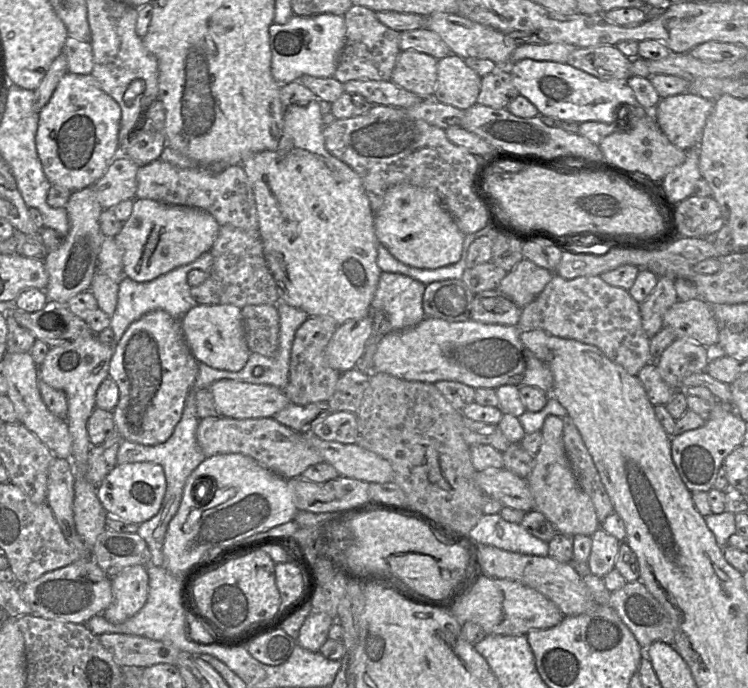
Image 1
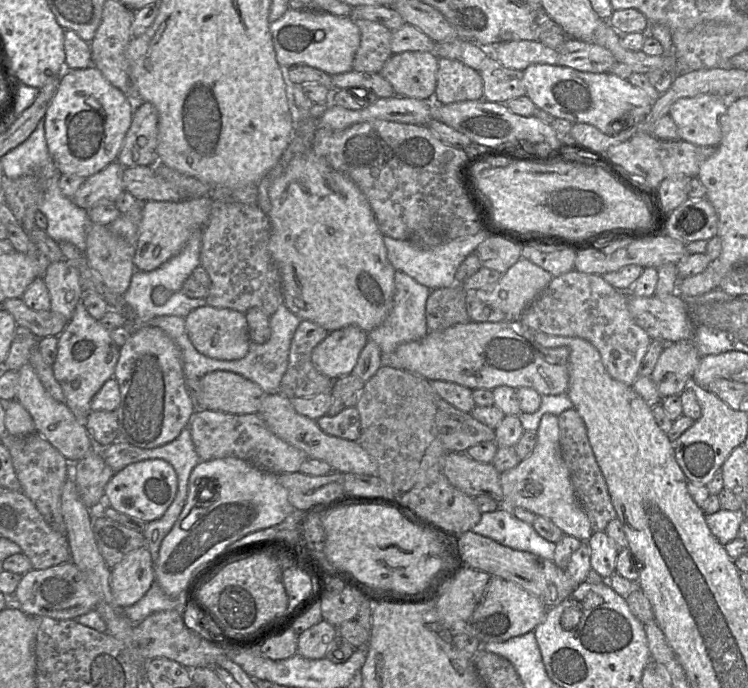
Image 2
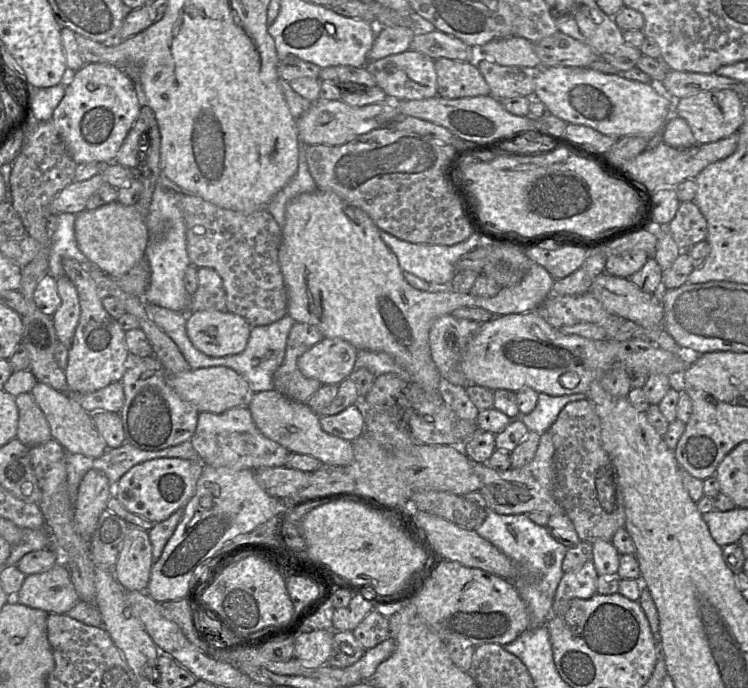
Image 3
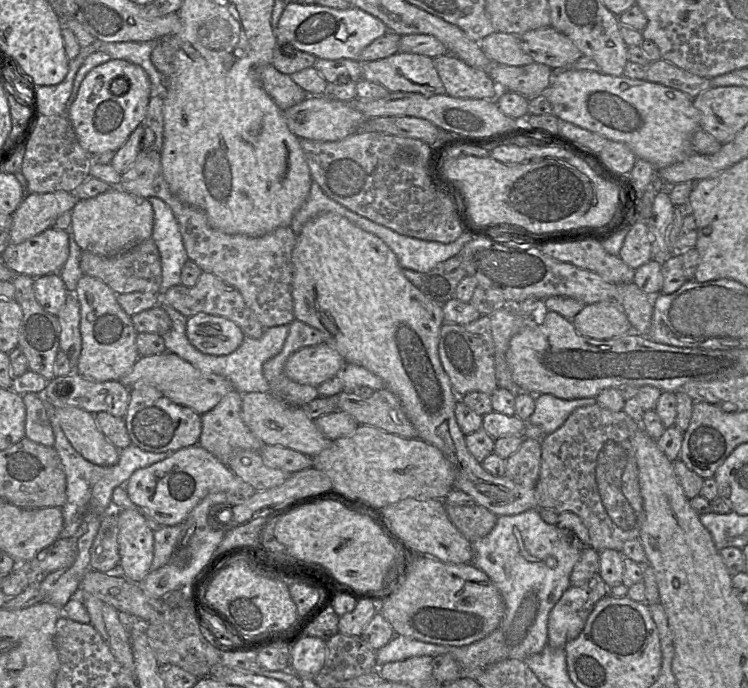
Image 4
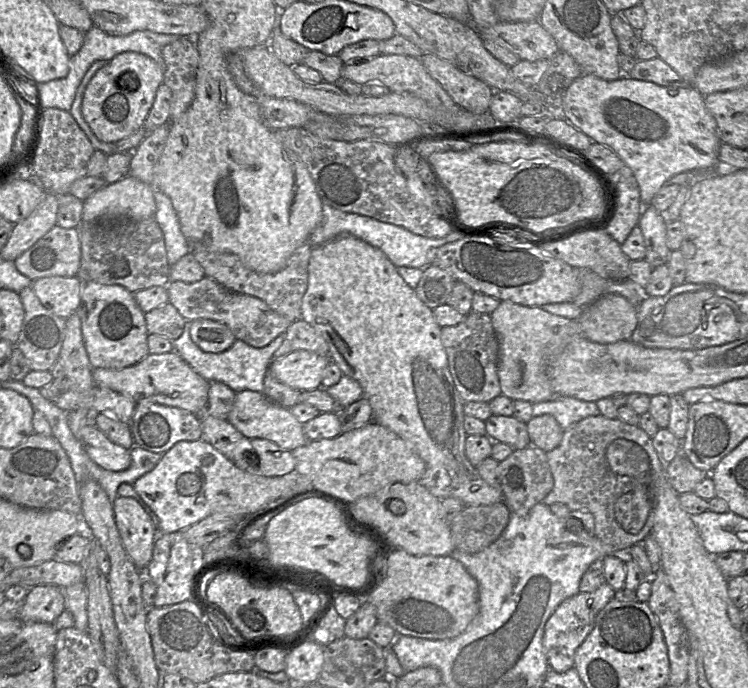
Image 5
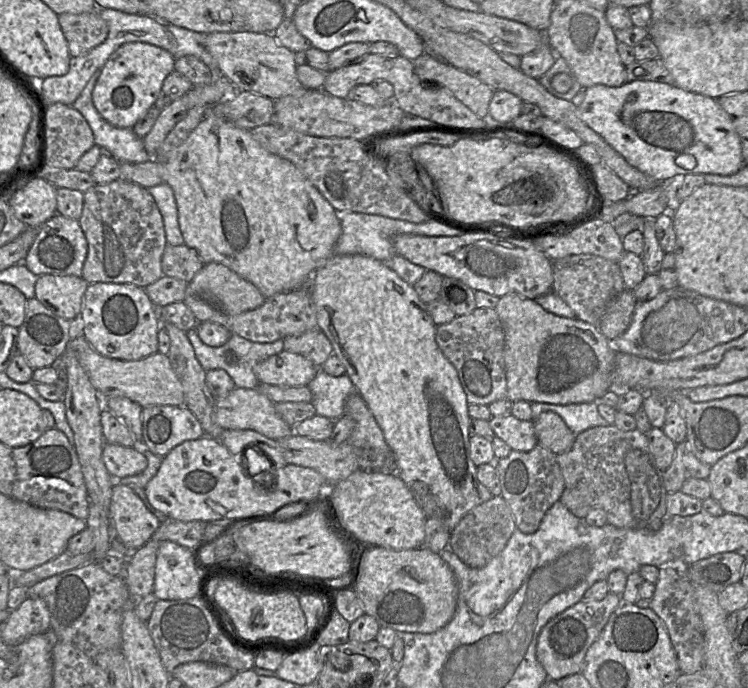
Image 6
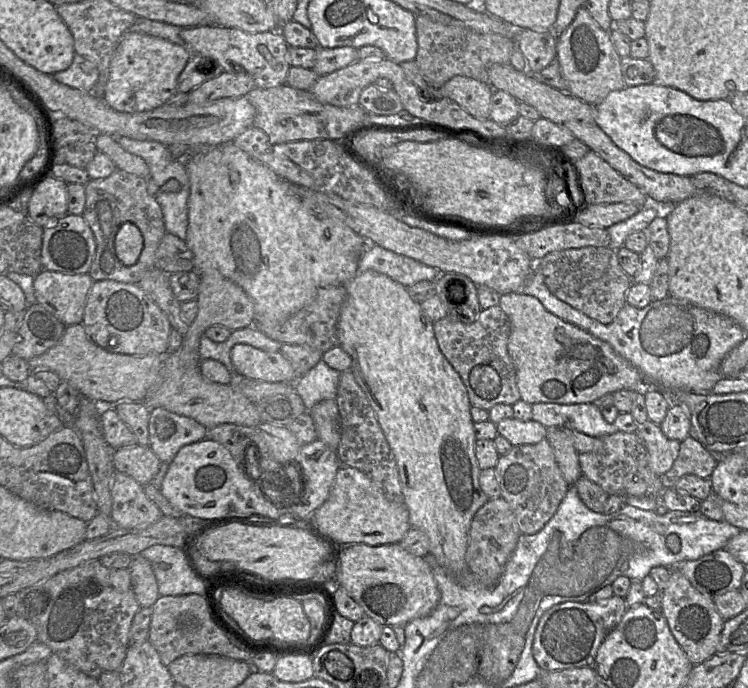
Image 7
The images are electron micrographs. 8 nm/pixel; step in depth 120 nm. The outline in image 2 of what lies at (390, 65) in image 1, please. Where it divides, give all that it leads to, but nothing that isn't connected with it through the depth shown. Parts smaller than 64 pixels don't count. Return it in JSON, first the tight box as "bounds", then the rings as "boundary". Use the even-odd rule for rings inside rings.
{"bounds":[353,19,392,73],"boundary":[[[363,19],[354,20],[360,29],[361,41],[353,60],[356,72],[379,73],[391,51],[392,31],[385,26]]]}

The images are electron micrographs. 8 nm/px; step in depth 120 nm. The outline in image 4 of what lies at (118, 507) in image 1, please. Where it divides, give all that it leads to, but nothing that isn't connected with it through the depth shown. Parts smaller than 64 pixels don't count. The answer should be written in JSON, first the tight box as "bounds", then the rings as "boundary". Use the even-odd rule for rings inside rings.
{"bounds":[125,444,256,526],"boundary":[[[196,444],[174,452],[168,458],[136,470],[125,484],[130,500],[148,511],[161,526],[183,523],[208,494],[226,492],[237,498],[250,498],[256,490],[239,478],[214,455]]]}

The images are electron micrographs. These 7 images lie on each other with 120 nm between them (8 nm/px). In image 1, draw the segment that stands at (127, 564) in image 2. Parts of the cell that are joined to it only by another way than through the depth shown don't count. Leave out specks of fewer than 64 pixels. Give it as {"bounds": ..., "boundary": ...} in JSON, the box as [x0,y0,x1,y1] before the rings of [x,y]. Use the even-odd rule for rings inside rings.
{"bounds":[101,565,148,623],"boundary":[[[133,565],[111,577],[112,602],[101,614],[111,623],[122,623],[135,615],[148,598],[147,567]]]}

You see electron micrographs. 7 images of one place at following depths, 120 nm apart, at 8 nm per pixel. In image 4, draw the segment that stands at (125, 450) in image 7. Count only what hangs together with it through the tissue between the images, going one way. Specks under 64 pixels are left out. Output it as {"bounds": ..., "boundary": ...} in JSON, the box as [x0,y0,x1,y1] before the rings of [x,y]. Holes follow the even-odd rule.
{"bounds":[56,408,119,466],"boundary":[[[81,408],[56,409],[60,426],[73,448],[87,461],[112,466],[119,461],[119,449],[99,429],[95,416]]]}

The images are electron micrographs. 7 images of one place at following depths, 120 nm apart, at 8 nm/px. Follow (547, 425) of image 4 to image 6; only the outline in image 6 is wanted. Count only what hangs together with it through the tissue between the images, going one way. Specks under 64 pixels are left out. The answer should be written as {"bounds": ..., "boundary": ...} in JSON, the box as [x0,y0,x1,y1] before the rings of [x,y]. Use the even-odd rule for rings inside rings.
{"bounds":[531,402,609,433],"boundary":[[[531,402],[532,418],[536,418],[541,412],[553,411],[565,422],[574,433],[595,427],[605,426],[609,423],[599,414],[596,402],[583,402],[572,404],[550,404]]]}

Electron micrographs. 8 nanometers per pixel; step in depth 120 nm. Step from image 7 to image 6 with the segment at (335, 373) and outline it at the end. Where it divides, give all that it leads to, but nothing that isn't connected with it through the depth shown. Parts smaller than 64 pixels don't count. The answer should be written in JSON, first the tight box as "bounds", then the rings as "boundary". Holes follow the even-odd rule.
{"bounds":[307,368,357,420],"boundary":[[[318,368],[314,379],[307,385],[312,393],[311,403],[316,414],[336,420],[344,414],[347,397],[357,392],[355,385],[345,373],[334,377]]]}

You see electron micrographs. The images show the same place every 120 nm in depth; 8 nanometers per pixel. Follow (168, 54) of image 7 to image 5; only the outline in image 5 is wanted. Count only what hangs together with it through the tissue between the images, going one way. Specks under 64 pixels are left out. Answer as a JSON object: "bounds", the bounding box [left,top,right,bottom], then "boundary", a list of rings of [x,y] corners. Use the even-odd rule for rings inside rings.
{"bounds":[82,52,163,143],"boundary":[[[137,52],[120,53],[90,80],[83,95],[82,116],[100,141],[117,143],[143,127],[163,79],[163,69],[150,57]]]}

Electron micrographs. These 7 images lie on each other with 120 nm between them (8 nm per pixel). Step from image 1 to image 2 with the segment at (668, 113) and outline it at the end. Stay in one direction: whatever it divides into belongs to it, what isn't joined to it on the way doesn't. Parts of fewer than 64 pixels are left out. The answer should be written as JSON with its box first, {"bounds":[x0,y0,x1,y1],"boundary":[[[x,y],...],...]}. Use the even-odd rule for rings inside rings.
{"bounds":[668,94,728,147],"boundary":[[[715,94],[680,98],[672,104],[668,115],[677,126],[680,140],[717,147],[722,137],[720,118],[728,103],[726,98]]]}

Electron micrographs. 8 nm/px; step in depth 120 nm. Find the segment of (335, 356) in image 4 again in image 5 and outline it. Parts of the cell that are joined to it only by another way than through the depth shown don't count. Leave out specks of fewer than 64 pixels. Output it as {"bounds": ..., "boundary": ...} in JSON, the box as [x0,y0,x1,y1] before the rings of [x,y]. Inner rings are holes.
{"bounds":[269,350,330,390],"boundary":[[[295,350],[280,358],[274,358],[273,355],[269,373],[277,381],[295,390],[314,390],[322,387],[323,373],[330,361],[329,356]]]}

